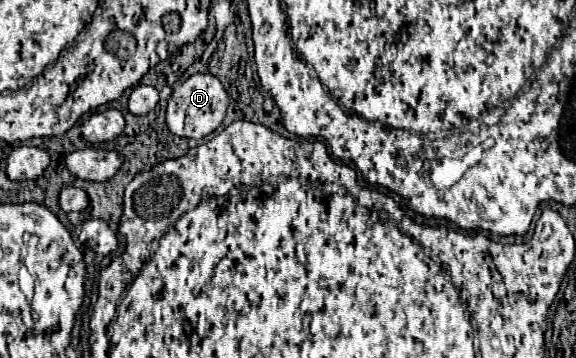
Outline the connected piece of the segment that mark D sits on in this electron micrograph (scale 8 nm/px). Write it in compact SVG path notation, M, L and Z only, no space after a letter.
M195 74L181 82L179 86L175 86L167 104L167 126L177 136L205 138L207 134L215 132L221 126L227 106L229 96L219 78L215 78L213 74Z

